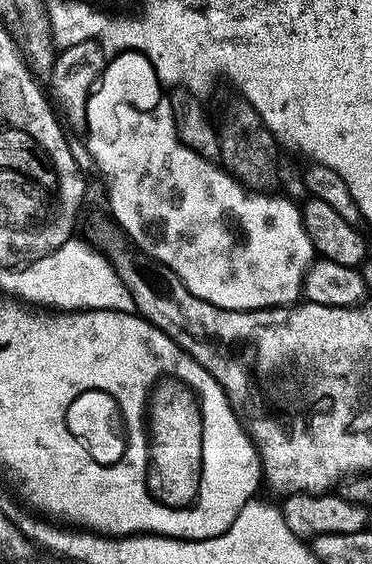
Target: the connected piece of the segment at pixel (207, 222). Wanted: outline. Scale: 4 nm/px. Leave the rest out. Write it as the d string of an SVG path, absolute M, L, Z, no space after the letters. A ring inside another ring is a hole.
M126 49L123 54L123 61L112 57L106 63L98 81L90 90L85 109L85 116L87 116L85 141L95 161L94 169L96 171L100 170L103 173L104 180L107 181L107 202L111 205L109 207L111 217L142 253L146 254L148 258L160 262L165 268L172 270L181 280L181 284L185 284L185 288L189 288L189 292L193 296L213 304L217 308L222 310L271 310L274 306L296 305L303 294L303 280L316 257L313 244L305 232L302 209L298 205L294 206L289 199L282 198L279 194L271 194L275 192L260 192L244 186L234 174L224 170L218 161L212 160L208 155L199 154L191 147L187 147L178 138L173 108L170 106L165 87L159 81L153 64L149 64L147 57L137 50Z

